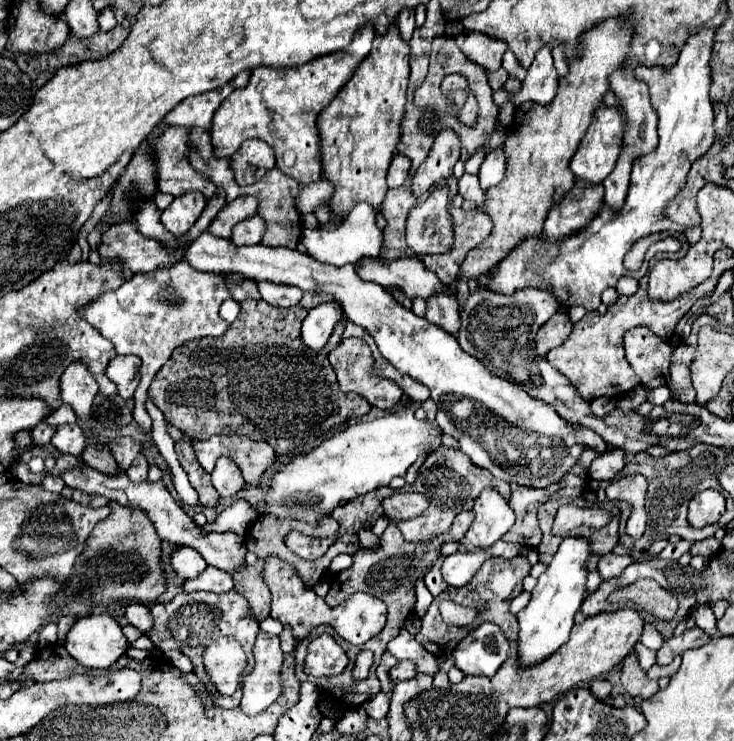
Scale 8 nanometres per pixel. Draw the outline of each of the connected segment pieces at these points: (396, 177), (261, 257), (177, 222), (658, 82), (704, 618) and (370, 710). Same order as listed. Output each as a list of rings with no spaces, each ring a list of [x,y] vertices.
[[[396,154],[392,158],[390,168],[388,168],[388,188],[402,186],[404,180],[406,180],[406,176],[408,176],[408,170],[410,170],[410,160],[406,156]]]
[[[202,232],[192,244],[186,244],[182,260],[200,272],[222,276],[242,274],[252,280],[298,286],[304,292],[316,290],[332,294],[346,318],[372,334],[380,354],[398,372],[430,388],[430,398],[438,406],[436,424],[442,432],[458,440],[460,450],[476,466],[490,470],[508,484],[544,488],[560,480],[576,464],[586,446],[598,452],[606,450],[606,442],[596,432],[562,420],[552,406],[530,398],[520,386],[494,376],[476,356],[466,354],[452,334],[400,306],[380,284],[362,280],[352,264],[336,268],[320,264],[298,250],[268,248],[262,244],[236,248],[230,240],[216,238],[210,232]]]
[[[186,192],[162,212],[162,224],[176,236],[186,234],[194,222],[200,218],[202,210],[206,206],[206,198],[200,192]]]
[[[700,30],[688,38],[684,44],[680,58],[670,72],[662,72],[662,68],[648,68],[638,64],[634,68],[634,76],[648,84],[652,106],[658,106],[658,146],[644,156],[638,156],[632,162],[630,186],[624,208],[620,212],[612,212],[612,208],[600,206],[600,212],[584,226],[576,236],[566,236],[556,244],[548,244],[544,236],[530,236],[522,240],[488,276],[484,290],[500,292],[510,296],[510,292],[518,292],[520,288],[544,288],[552,290],[552,296],[558,302],[558,312],[568,312],[568,296],[570,308],[584,306],[586,312],[596,312],[600,306],[600,294],[604,288],[616,286],[618,278],[628,274],[622,260],[630,246],[648,234],[660,230],[678,230],[684,232],[688,242],[694,244],[700,240],[700,226],[680,228],[680,224],[672,224],[664,216],[664,208],[678,194],[678,190],[686,184],[686,174],[696,158],[700,158],[716,140],[714,134],[714,110],[710,102],[710,56],[714,48],[716,30]]]
[[[694,606],[692,608],[692,618],[696,620],[696,626],[702,628],[704,632],[708,632],[708,636],[716,636],[718,628],[716,628],[716,616],[710,610],[710,606]]]
[[[379,692],[376,696],[367,700],[362,706],[369,717],[381,720],[386,718],[388,714],[390,698],[388,698],[384,693]]]

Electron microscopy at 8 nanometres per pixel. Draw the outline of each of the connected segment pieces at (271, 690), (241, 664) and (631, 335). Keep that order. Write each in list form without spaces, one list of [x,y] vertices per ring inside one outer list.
[[[258,632],[256,642],[254,642],[254,658],[256,666],[250,676],[244,678],[242,690],[242,702],[240,708],[248,716],[256,716],[268,706],[272,706],[282,690],[280,684],[280,670],[282,670],[282,660],[284,652],[280,648],[278,636]]]
[[[220,638],[206,648],[204,664],[206,670],[212,674],[212,682],[216,684],[216,690],[224,696],[230,696],[236,692],[244,676],[247,657],[241,649],[236,649],[236,641]]]
[[[630,328],[624,334],[624,350],[644,386],[658,388],[668,382],[672,346],[660,340],[650,328]]]

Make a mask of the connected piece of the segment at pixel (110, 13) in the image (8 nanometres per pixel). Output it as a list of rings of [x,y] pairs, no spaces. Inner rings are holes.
[[[110,6],[104,8],[104,10],[98,14],[98,24],[100,24],[100,30],[104,30],[104,32],[108,32],[108,30],[112,30],[112,28],[116,26],[114,10],[112,10]]]

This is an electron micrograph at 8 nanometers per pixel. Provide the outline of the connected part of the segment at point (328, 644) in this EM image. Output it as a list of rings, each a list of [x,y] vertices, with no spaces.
[[[320,634],[308,646],[308,656],[304,670],[314,676],[334,676],[340,674],[348,664],[346,652],[334,642],[330,634]]]

